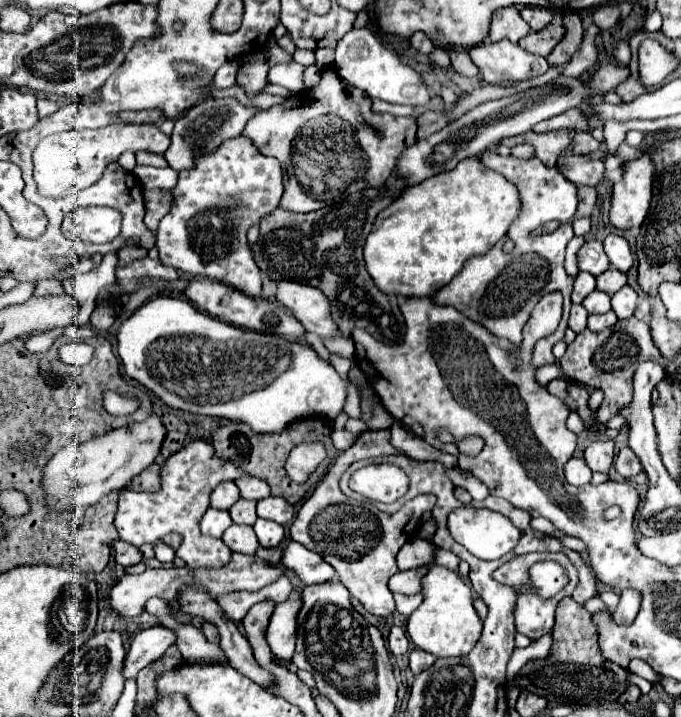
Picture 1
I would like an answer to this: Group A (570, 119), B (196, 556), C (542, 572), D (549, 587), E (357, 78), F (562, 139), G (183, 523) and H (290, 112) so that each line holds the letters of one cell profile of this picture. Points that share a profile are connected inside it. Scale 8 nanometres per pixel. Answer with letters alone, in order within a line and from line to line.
A
B G
C D
E
F
H

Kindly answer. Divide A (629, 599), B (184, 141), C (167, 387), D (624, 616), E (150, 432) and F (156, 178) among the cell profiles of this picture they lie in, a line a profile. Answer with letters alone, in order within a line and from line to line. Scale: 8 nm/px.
A D
B
C
E
F

